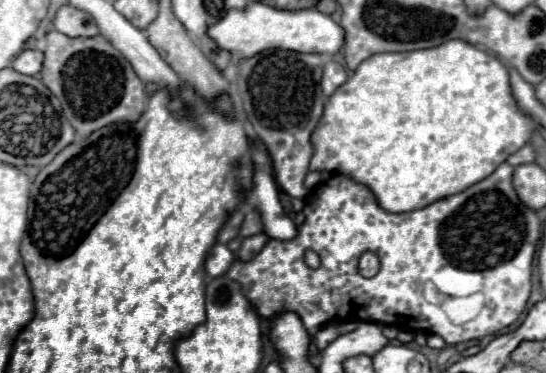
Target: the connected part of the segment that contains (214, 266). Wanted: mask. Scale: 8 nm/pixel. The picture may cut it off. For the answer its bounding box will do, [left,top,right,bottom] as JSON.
[205,244,235,278]

